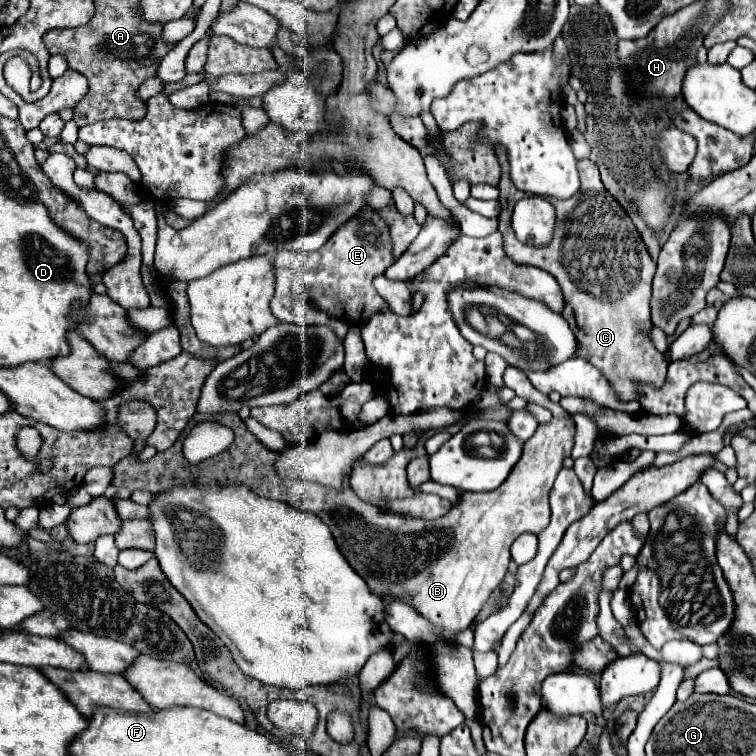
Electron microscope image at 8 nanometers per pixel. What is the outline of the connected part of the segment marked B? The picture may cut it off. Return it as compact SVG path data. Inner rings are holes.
M196 412L174 446L166 452L158 452L150 460L140 460L138 450L134 450L130 456L120 460L120 464L112 468L112 486L156 494L174 484L192 480L202 484L242 484L258 496L282 500L294 508L312 512L330 528L338 550L354 572L366 580L372 594L384 598L392 596L410 604L432 626L440 628L440 642L454 644L456 636L474 624L490 594L500 586L510 564L512 542L524 532L538 534L550 524L548 494L562 470L562 460L570 456L574 448L574 436L576 424L572 418L552 418L548 424L540 424L532 440L524 444L516 468L512 468L508 480L500 488L492 492L464 492L450 514L436 520L404 520L402 516L380 512L352 492L348 476L344 476L346 484L340 490L300 480L282 480L274 466L280 452L268 450L252 432L248 432L236 412ZM202 420L226 424L234 430L236 438L226 452L200 464L190 464L182 454L182 442L190 428Z

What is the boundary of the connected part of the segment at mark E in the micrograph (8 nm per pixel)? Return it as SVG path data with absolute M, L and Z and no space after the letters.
M362 208L356 216L344 222L330 240L314 252L280 251L275 259L275 276L278 270L288 270L292 292L302 296L312 306L322 308L334 318L354 326L364 326L370 316L388 308L384 298L372 286L372 280L394 262L390 228L374 208Z

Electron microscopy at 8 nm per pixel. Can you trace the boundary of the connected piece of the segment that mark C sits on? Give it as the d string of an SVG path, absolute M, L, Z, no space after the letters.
M496 146L496 156L502 166L500 216L498 232L504 238L506 256L524 266L536 266L550 272L562 288L568 312L562 316L570 322L578 342L576 356L586 358L600 368L624 402L640 400L640 386L660 388L666 380L668 362L650 340L650 284L656 272L656 262L650 258L636 226L624 208L604 188L598 168L592 160L578 160L580 190L568 198L558 200L558 226L550 244L532 246L516 238L510 218L514 204L520 200L520 190L514 188L508 176L508 156L504 146Z

